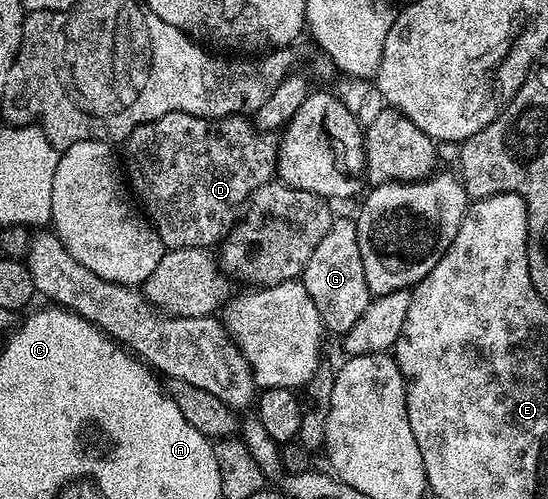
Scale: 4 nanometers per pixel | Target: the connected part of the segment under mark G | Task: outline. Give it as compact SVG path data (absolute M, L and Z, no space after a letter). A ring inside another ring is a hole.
M334 219L333 225L329 227L329 233L325 235L323 242L319 242L315 254L307 262L303 283L307 294L311 294L319 310L321 323L330 333L348 334L355 326L355 322L363 318L371 293L367 286L367 274L363 274L363 258L359 250L357 225L352 219Z

